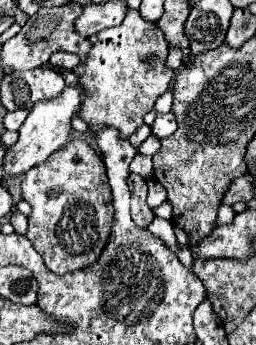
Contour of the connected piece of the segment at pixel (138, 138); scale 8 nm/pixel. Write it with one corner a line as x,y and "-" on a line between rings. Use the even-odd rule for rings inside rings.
143,125
143,127
139,127
139,129
129,137
129,143
131,143
135,149
139,149
139,145
141,145
149,135
151,135
151,127
149,127
149,125

